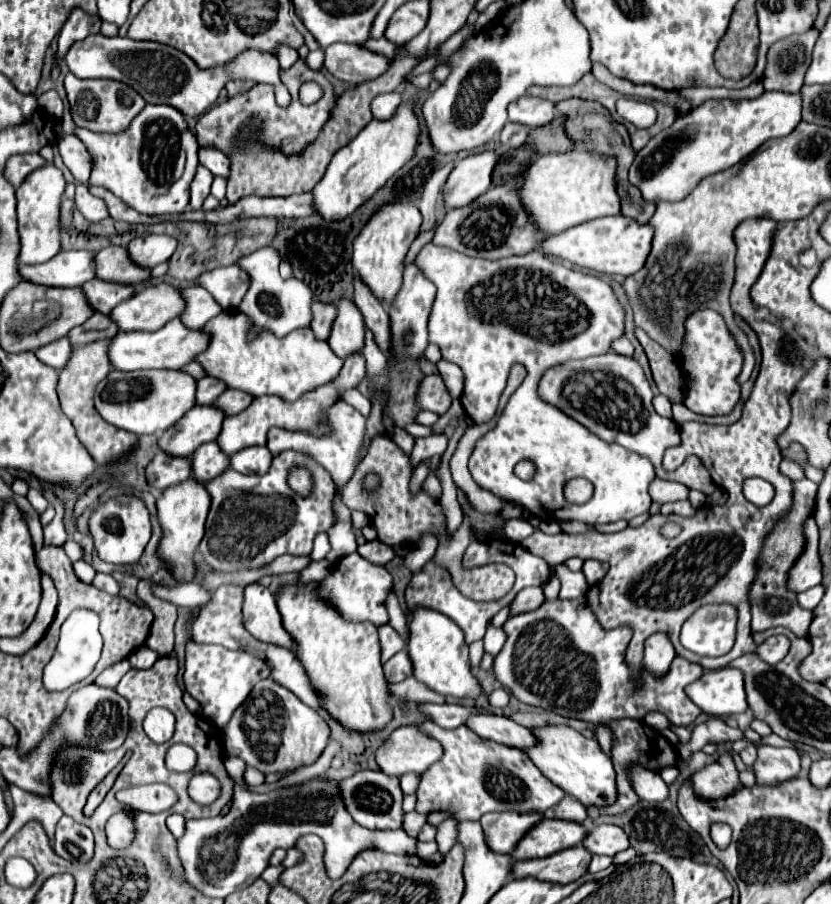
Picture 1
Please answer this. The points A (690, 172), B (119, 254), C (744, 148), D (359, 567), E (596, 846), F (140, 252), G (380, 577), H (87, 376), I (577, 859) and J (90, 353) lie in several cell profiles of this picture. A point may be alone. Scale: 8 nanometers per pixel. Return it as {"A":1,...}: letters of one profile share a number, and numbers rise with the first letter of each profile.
{"A":1,"B":2,"C":1,"D":3,"E":4,"F":5,"G":3,"H":6,"I":7,"J":6}

